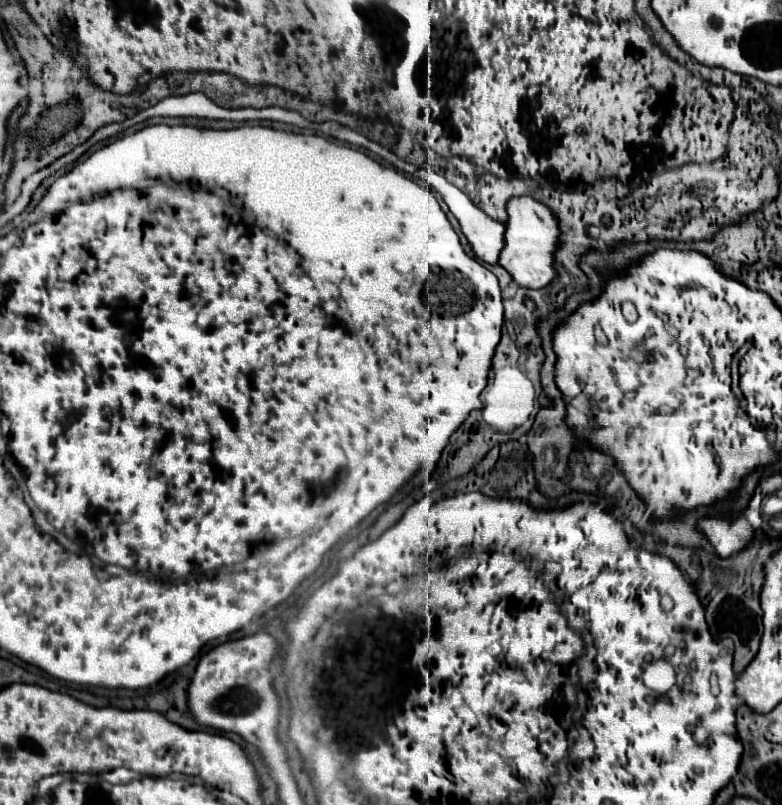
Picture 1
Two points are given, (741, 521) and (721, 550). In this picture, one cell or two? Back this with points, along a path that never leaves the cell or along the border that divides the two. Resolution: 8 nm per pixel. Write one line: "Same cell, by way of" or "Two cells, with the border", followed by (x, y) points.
Same cell, by way of (728, 536)

